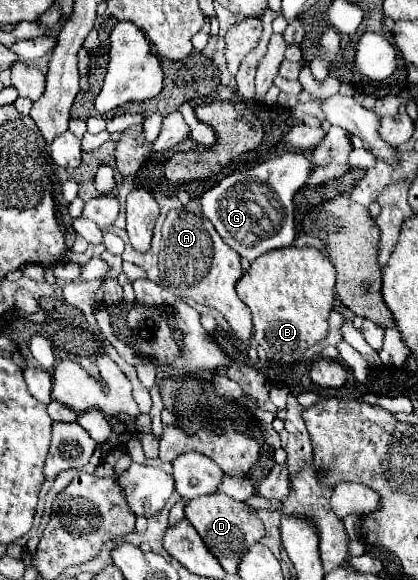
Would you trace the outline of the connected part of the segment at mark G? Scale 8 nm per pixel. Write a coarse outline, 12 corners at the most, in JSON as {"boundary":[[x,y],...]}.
{"boundary":[[330,127],[310,153],[228,175],[200,197],[218,235],[254,261],[296,237],[292,197],[348,163]]}

